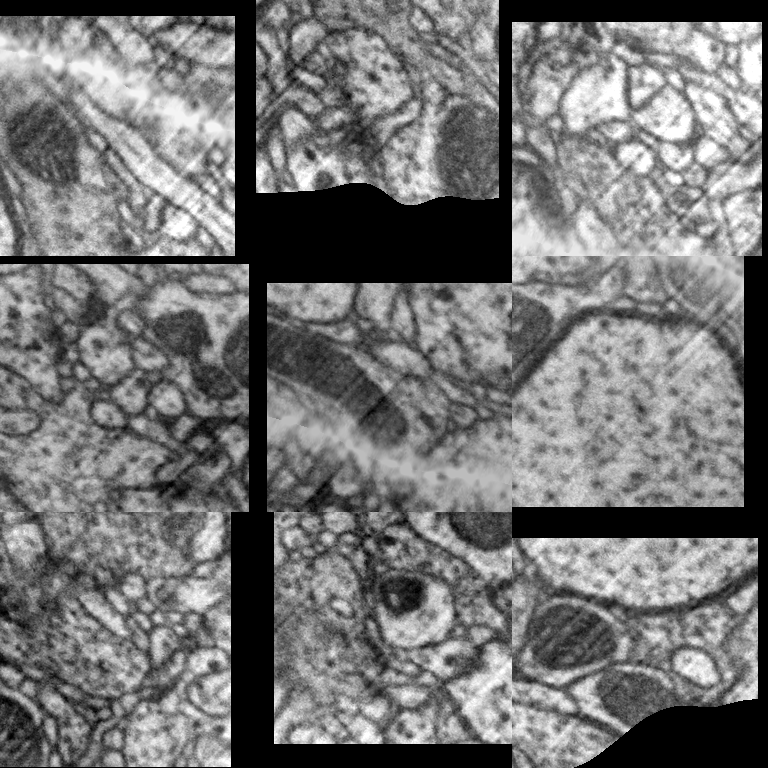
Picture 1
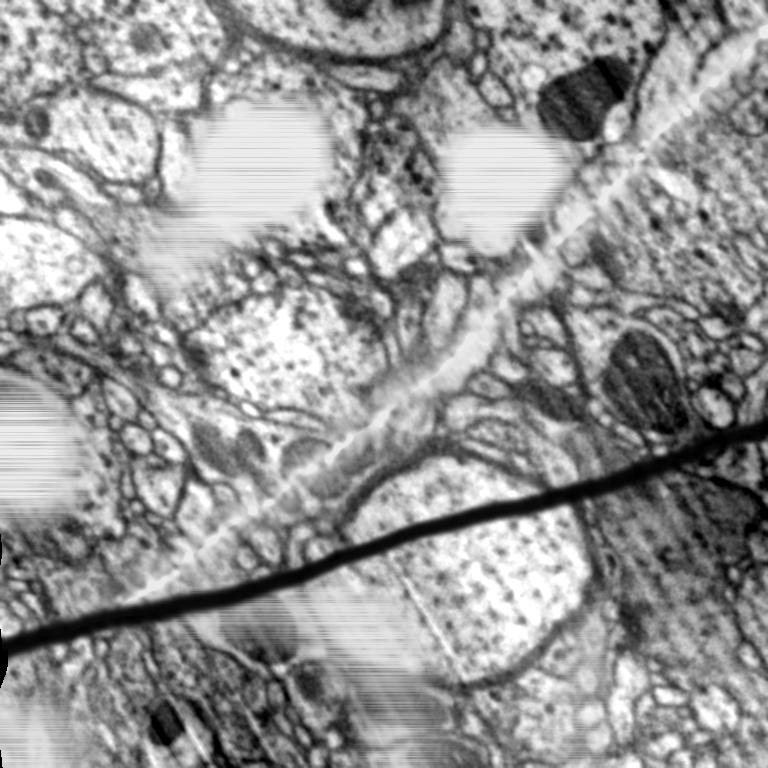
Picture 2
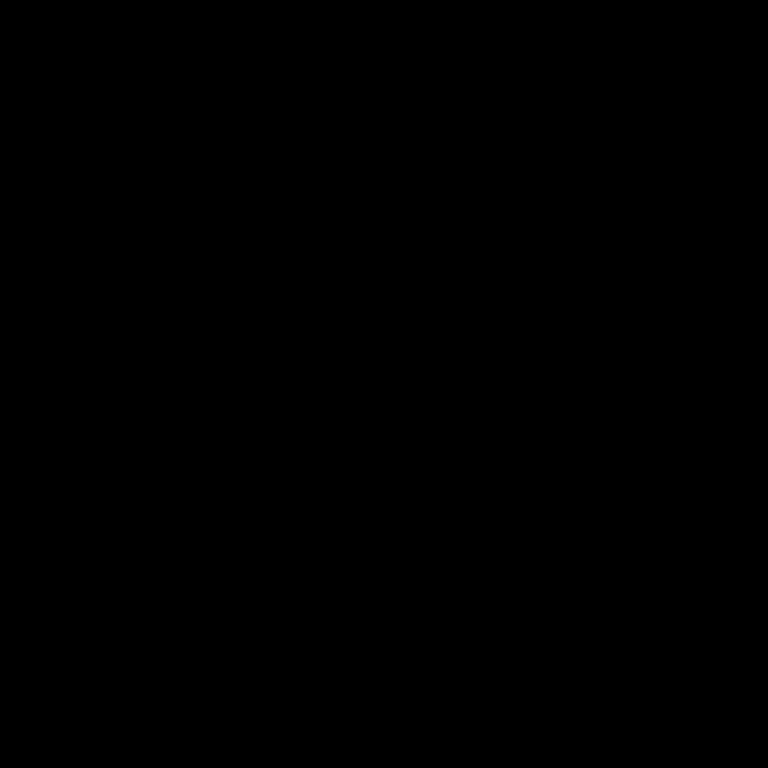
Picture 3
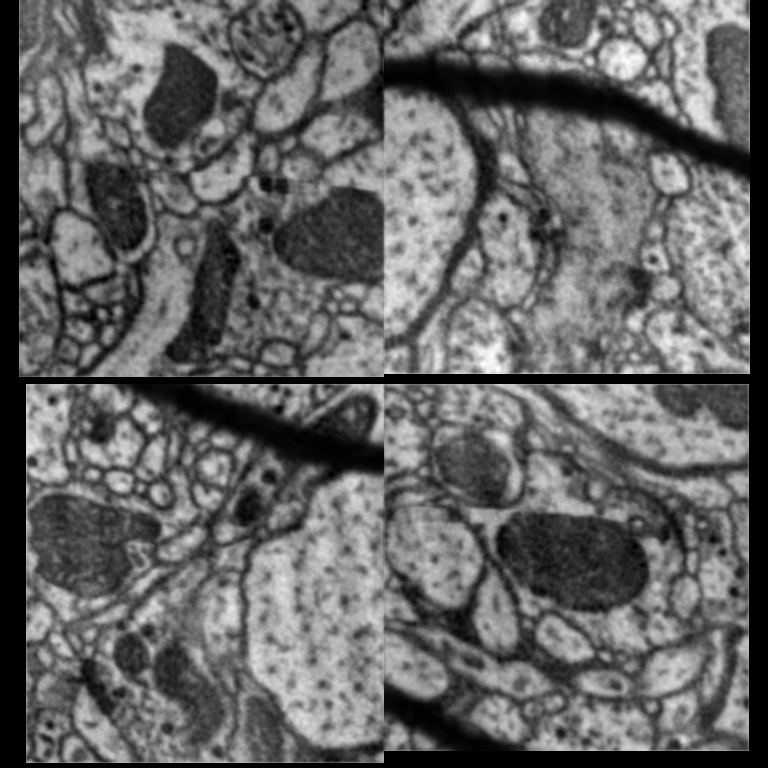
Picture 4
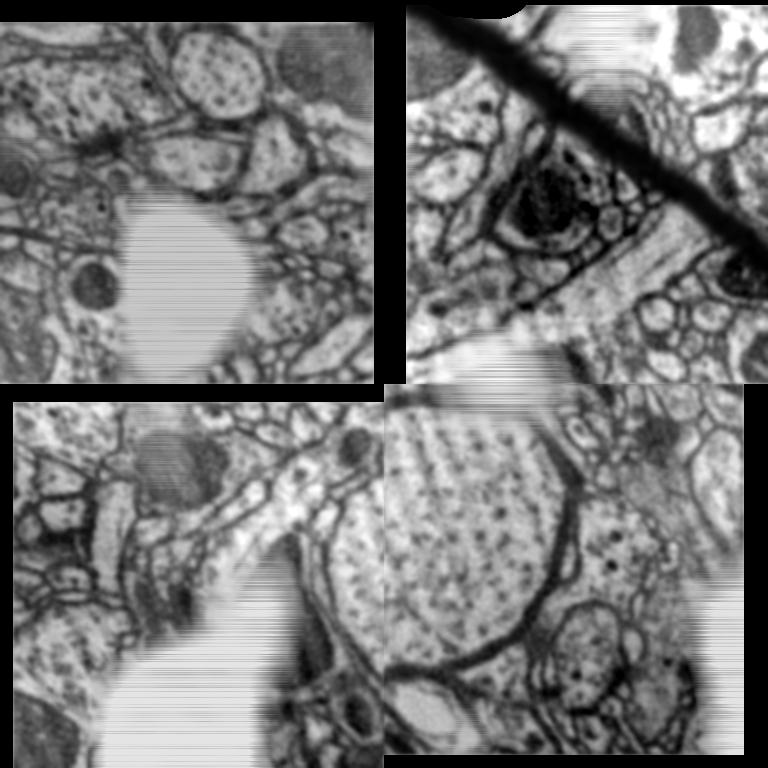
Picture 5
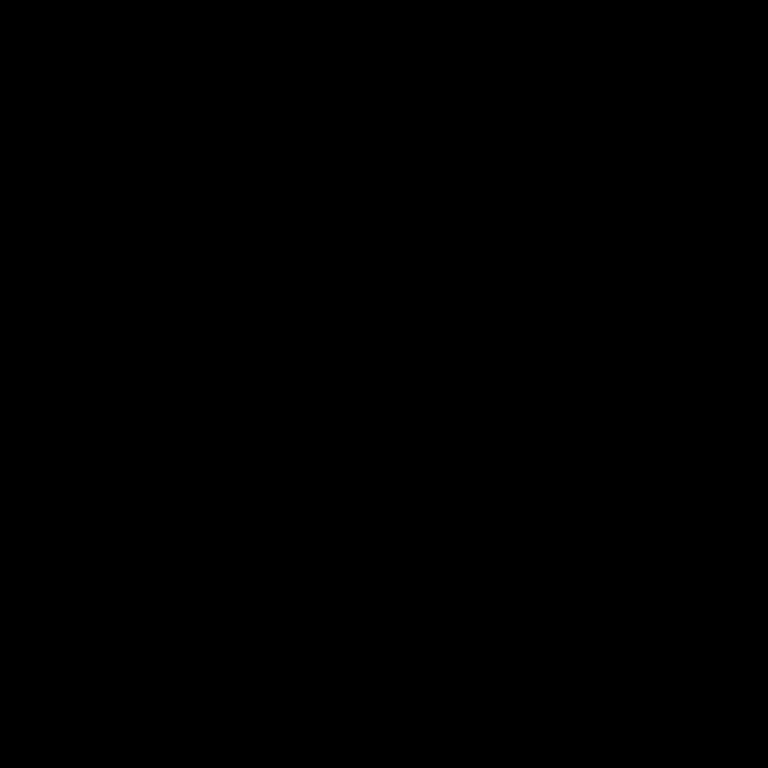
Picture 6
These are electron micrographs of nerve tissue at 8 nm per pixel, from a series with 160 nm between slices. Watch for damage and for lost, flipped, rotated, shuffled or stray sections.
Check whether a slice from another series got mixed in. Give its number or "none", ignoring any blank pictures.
none

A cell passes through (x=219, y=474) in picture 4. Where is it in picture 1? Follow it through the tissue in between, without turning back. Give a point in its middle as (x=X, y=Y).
(x=170, y=402)

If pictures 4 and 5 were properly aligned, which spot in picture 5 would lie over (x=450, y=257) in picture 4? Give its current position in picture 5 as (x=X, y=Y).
(x=552, y=573)

